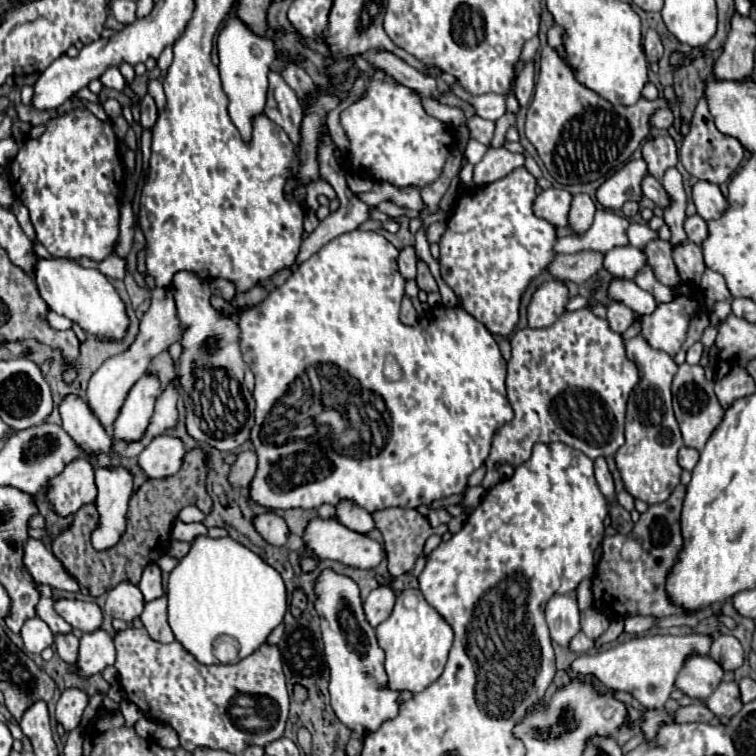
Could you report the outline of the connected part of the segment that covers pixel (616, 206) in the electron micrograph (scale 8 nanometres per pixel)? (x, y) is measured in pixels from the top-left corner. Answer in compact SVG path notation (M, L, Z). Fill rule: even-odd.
M636 159L626 163L620 171L616 171L610 179L606 179L598 191L596 199L604 209L620 211L626 201L642 199L642 181L648 175L648 163L644 159Z

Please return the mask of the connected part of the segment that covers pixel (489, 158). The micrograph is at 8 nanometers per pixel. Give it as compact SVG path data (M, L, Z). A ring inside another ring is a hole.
M506 147L500 149L488 149L484 159L474 167L474 181L478 185L494 183L506 175L510 175L514 169L524 167L526 157L522 153L510 153Z

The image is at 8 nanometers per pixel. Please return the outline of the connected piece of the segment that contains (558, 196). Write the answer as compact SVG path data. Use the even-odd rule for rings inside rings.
M544 189L542 193L538 193L538 197L534 199L532 211L536 217L546 219L548 223L552 223L554 227L566 227L566 215L570 209L570 199L572 195L564 189Z

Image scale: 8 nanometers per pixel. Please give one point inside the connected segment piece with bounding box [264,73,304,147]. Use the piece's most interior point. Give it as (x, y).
(283, 107)

